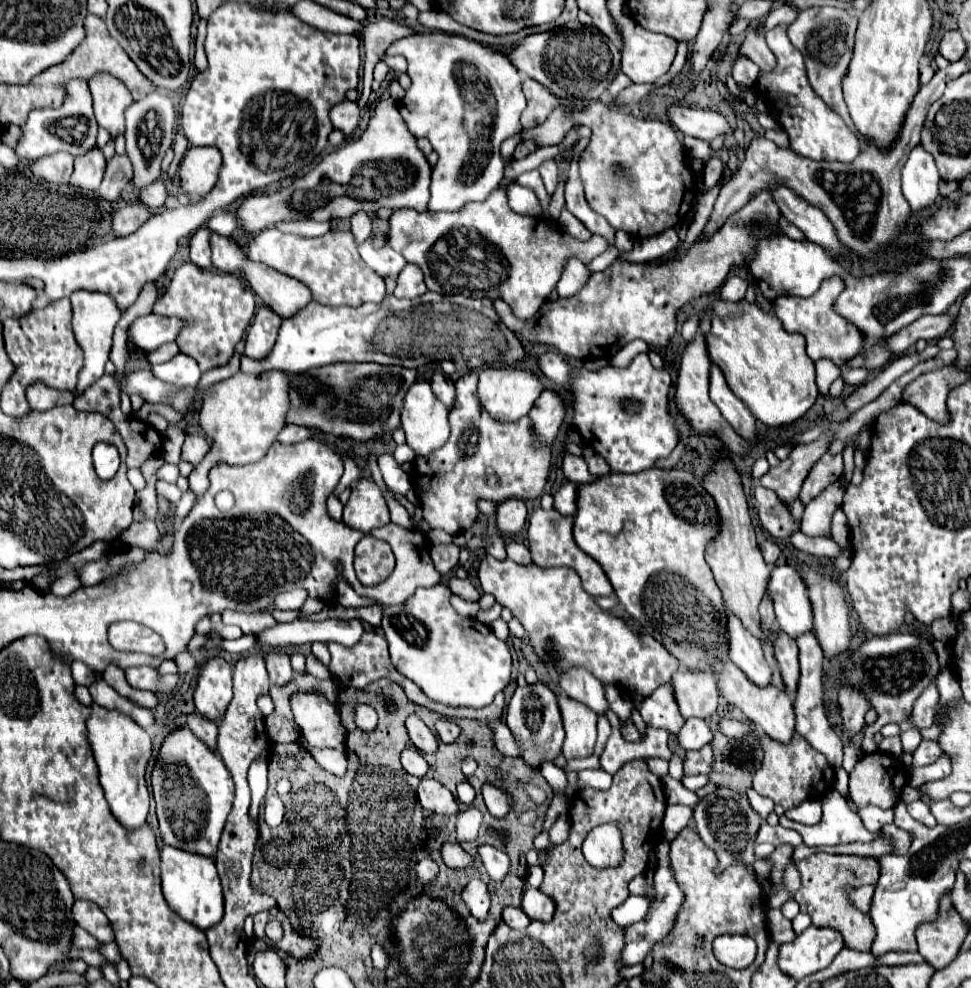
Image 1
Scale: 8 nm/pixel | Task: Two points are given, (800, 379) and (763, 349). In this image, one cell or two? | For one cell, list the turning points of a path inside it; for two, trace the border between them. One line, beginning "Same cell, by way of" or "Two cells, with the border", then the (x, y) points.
Same cell, by way of (782, 360)

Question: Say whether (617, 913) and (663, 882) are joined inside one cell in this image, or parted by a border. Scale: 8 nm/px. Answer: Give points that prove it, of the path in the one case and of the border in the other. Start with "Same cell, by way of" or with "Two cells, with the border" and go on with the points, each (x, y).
Two cells, with the border (623, 927), (639, 922), (641, 919), (645, 918), (645, 915), (647, 915), (649, 910), (649, 902), (648, 899), (645, 897)

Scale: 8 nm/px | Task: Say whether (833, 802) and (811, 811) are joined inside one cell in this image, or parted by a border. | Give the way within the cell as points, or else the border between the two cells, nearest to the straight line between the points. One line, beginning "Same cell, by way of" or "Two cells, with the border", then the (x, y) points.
Two cells, with the border (785, 816), (788, 817), (791, 821), (800, 824), (805, 824), (808, 826), (819, 824), (820, 820), (822, 820), (823, 814), (821, 799)

